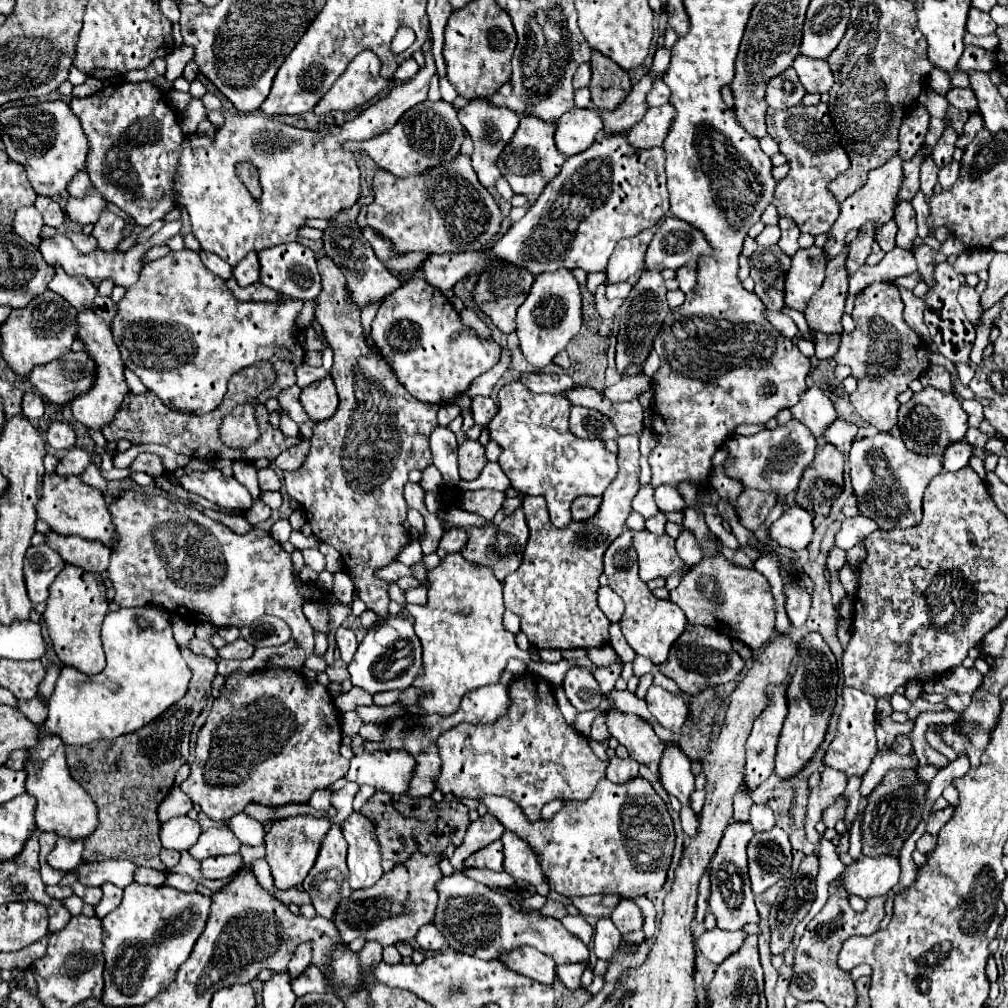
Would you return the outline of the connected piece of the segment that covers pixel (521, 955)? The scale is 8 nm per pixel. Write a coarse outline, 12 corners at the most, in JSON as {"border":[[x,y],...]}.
{"border":[[531,946],[505,952],[513,972],[541,984],[557,978],[555,962]]}

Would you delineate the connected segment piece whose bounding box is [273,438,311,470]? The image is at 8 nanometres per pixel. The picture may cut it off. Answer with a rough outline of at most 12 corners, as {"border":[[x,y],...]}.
{"border":[[311,442],[299,444],[283,450],[273,460],[281,470],[297,470],[311,450]]}

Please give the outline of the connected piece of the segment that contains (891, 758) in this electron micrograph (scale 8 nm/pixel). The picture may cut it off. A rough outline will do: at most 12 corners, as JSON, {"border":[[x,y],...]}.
{"border":[[891,750],[877,752],[861,788],[867,794],[889,768],[915,768],[917,760]]}

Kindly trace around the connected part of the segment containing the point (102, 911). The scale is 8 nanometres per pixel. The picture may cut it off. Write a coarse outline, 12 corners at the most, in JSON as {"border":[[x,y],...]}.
{"border":[[103,884],[103,900],[95,906],[95,914],[103,918],[121,904],[123,890]]}

